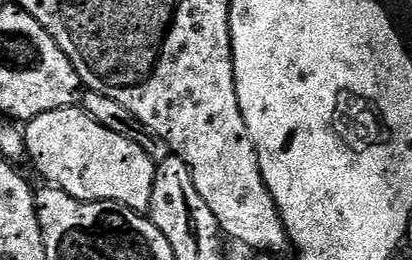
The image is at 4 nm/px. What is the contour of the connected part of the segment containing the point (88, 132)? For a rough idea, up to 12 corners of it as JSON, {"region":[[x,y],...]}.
{"region":[[82,107],[26,121],[26,159],[78,200],[151,207],[156,161]]}

